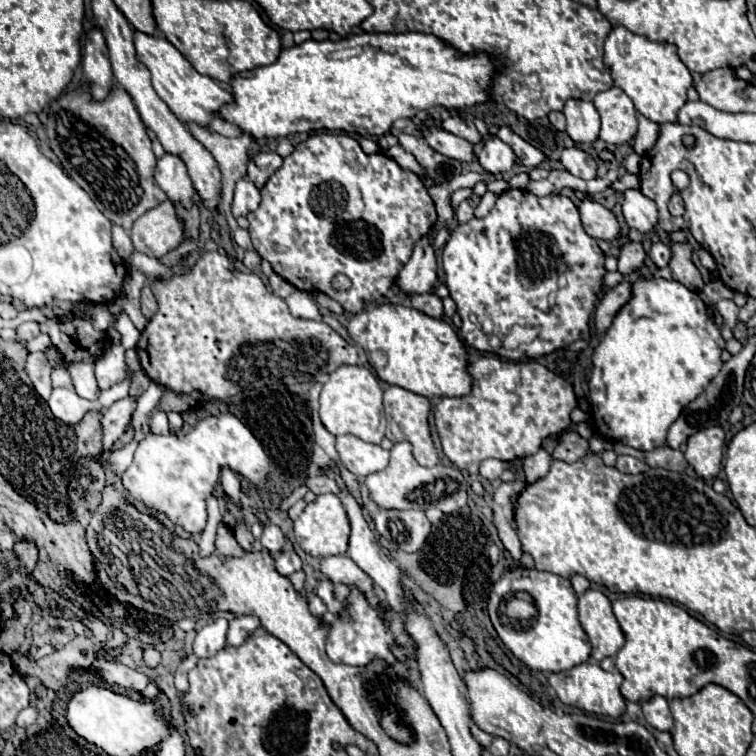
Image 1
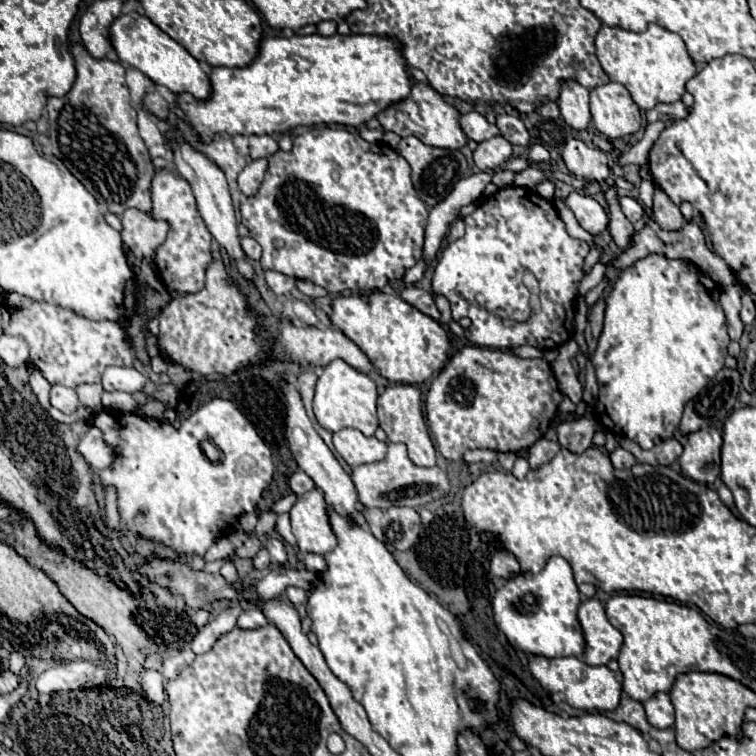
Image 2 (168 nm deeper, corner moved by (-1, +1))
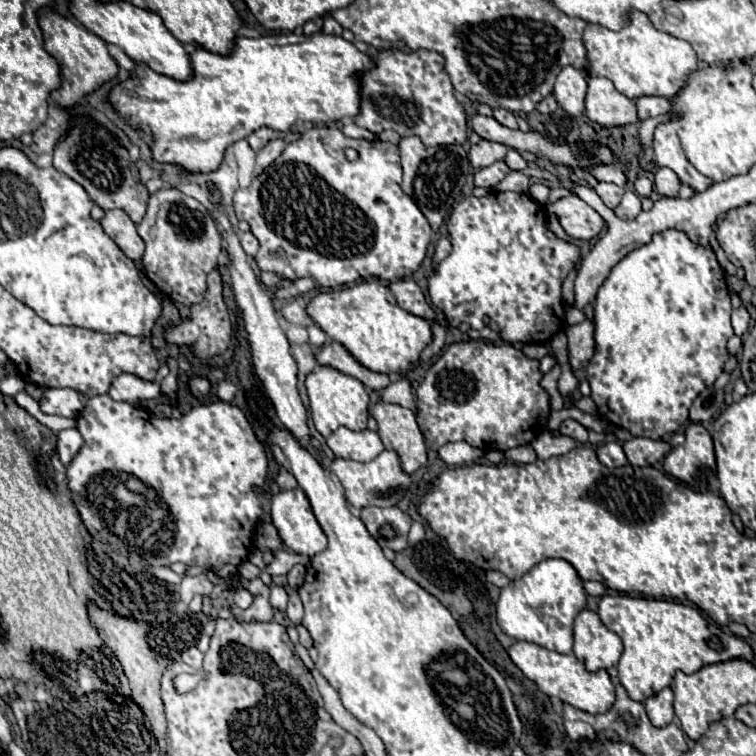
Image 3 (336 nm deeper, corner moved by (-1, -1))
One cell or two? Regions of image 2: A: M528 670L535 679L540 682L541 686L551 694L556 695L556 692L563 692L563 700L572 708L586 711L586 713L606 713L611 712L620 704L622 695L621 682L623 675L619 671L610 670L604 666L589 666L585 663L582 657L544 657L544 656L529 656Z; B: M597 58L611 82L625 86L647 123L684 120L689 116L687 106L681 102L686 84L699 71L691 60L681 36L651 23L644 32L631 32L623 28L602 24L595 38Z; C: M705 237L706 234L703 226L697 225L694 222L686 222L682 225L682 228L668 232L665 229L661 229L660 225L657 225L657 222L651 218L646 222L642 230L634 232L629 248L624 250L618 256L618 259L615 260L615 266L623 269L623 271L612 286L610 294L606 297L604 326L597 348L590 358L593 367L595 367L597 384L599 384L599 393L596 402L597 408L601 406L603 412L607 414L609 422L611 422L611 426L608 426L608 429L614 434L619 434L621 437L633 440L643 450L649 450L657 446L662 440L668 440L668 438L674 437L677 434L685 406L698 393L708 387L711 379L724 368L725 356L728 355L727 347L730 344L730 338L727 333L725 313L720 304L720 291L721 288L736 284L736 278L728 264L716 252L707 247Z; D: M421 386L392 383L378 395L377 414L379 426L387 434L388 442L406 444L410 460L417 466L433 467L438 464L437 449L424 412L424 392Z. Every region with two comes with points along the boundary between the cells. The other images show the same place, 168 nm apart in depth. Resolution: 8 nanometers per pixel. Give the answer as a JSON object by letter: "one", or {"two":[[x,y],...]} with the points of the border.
{"A":"one","B":{"two":[[680,100],[669,103],[657,103],[644,114]]},"C":{"two":[[623,269],[650,253],[657,253],[670,258],[691,261],[720,288]]},"D":"one"}

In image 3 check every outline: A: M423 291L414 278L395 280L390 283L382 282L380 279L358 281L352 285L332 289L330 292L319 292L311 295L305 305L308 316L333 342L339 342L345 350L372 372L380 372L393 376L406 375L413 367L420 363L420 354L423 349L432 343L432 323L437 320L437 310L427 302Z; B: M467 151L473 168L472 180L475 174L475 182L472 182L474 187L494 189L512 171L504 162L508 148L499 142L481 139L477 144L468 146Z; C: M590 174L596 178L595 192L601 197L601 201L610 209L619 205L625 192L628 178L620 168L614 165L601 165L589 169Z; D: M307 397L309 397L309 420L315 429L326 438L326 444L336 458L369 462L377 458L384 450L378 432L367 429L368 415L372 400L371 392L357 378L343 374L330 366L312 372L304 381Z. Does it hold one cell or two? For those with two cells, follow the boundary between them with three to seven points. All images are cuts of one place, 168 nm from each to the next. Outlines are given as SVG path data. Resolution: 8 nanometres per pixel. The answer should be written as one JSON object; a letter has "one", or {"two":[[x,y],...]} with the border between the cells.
{"A":{"two":[[387,284],[398,305],[410,313],[426,319],[431,324]]},"B":{"two":[[503,160],[493,161],[485,167],[473,170]]},"C":{"two":[[598,181],[603,180],[616,183],[624,188]]},"D":{"two":[[366,429],[354,431],[344,425],[340,425],[326,438]]}}

